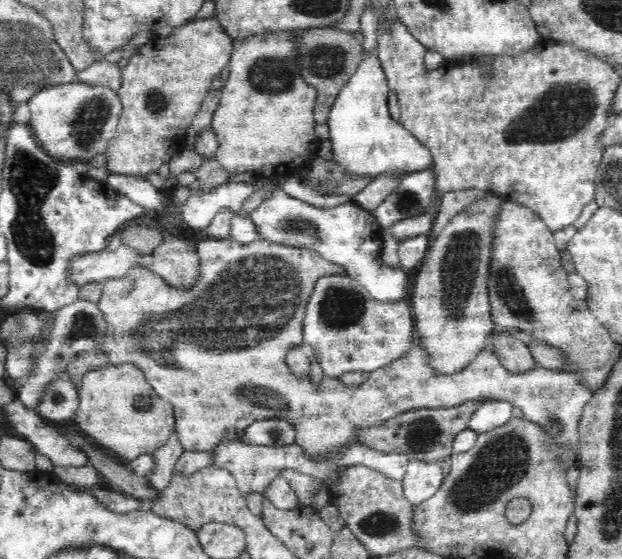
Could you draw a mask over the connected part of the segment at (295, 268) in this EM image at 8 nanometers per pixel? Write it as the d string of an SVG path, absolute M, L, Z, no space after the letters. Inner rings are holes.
M231 237L227 239L208 238L196 245L196 251L199 253L199 273L201 273L201 278L191 288L185 288L185 290L182 288L173 288L170 284L166 283L163 277L160 277L151 269L145 268L144 266L135 266L131 272L127 272L127 276L121 276L115 279L111 278L111 280L105 280L102 283L102 296L97 304L99 311L105 316L105 321L107 321L109 328L105 332L105 335L107 335L105 342L101 347L95 349L100 350L101 353L105 353L106 358L109 357L109 365L91 370L83 377L78 388L80 404L74 420L77 423L77 428L81 430L82 435L87 437L93 444L99 446L99 448L113 452L117 458L130 461L135 460L135 458L143 454L152 455L155 450L161 448L169 441L174 430L175 435L179 437L179 443L181 443L185 451L212 452L213 448L221 442L242 439L247 426L251 426L256 420L287 420L291 421L296 427L296 444L303 447L305 455L315 457L315 459L323 457L323 459L332 461L343 445L359 443L357 441L357 432L359 430L383 426L383 422L388 421L391 417L410 410L421 408L451 408L462 405L469 400L484 400L485 398L487 400L493 398L493 400L507 401L513 403L513 406L518 406L523 412L523 417L540 425L553 439L558 440L561 445L565 445L569 451L573 451L575 456L579 457L579 421L585 405L594 395L594 392L591 391L591 387L588 386L583 376L578 376L577 373L565 372L563 370L552 372L529 370L529 372L523 372L523 374L513 373L501 365L501 361L495 357L495 352L492 352L492 347L487 346L481 350L480 354L473 360L473 363L468 365L461 373L441 377L435 375L433 369L431 369L431 365L429 365L429 352L415 344L399 360L395 360L395 362L391 362L388 366L369 373L369 377L359 388L347 386L340 379L331 378L327 375L324 375L317 386L315 386L310 377L295 377L287 365L286 357L291 347L302 345L303 343L303 324L308 301L314 292L315 282L321 276L345 275L345 269L325 260L317 251L287 246L286 244L271 243L271 241L261 238L257 238L249 244L238 243Z

